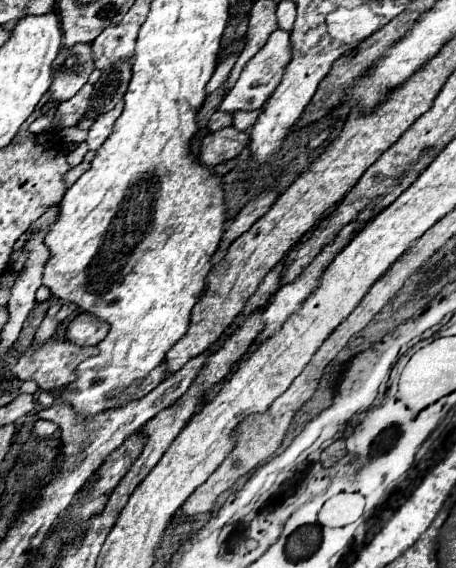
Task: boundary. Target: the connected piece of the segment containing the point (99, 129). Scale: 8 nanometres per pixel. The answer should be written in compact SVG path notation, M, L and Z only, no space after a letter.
M120 101L112 111L104 113L96 119L96 123L88 129L88 141L86 141L88 149L100 149L100 145L110 137L110 133L114 129L114 123L120 117L122 109L124 109L124 101Z

